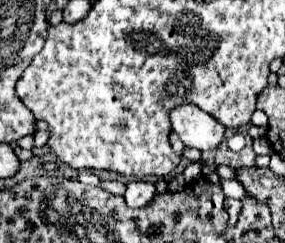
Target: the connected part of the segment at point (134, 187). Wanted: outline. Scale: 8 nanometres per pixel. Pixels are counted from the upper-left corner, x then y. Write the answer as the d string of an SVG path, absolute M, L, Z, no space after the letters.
M129 182L127 184L127 192L125 192L125 202L131 208L143 208L147 206L155 196L155 184L153 182Z

